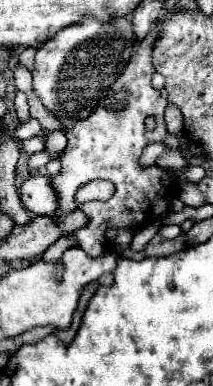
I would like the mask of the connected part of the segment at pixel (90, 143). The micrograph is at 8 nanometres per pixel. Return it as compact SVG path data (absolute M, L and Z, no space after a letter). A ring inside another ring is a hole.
M155 23L153 31L141 41L131 63L113 83L107 97L95 107L95 111L87 119L77 121L65 133L69 143L65 147L65 155L59 159L63 171L57 177L51 177L59 201L57 215L67 215L75 209L81 209L89 217L87 227L69 233L71 237L77 239L77 245L89 257L101 257L103 253L111 251L119 229L141 229L149 221L165 215L171 205L171 199L179 195L177 179L171 177L167 169L157 165L151 167L139 165L143 147L151 141L163 141L169 135L163 121L167 99L163 99L161 93L151 85L151 77L155 73L151 63L151 49L157 39L157 25L159 23ZM147 117L155 117L157 121L157 127L153 131L145 129ZM93 179L111 181L115 185L115 195L109 201L87 201L83 205L77 205L75 191L83 183L89 183Z

